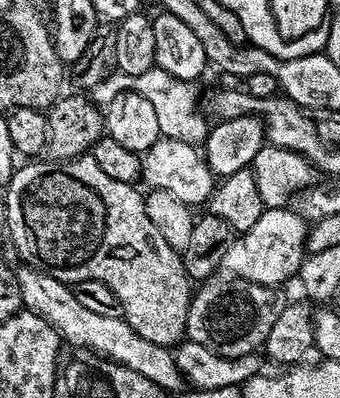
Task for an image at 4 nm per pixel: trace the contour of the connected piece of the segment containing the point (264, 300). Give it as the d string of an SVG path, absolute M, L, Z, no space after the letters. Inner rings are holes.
M235 277L225 280L225 283L201 286L204 288L193 294L186 335L191 342L206 345L206 349L214 349L214 353L233 359L263 348L270 328L278 321L278 313L282 313L286 303L280 300L281 292L277 288Z

